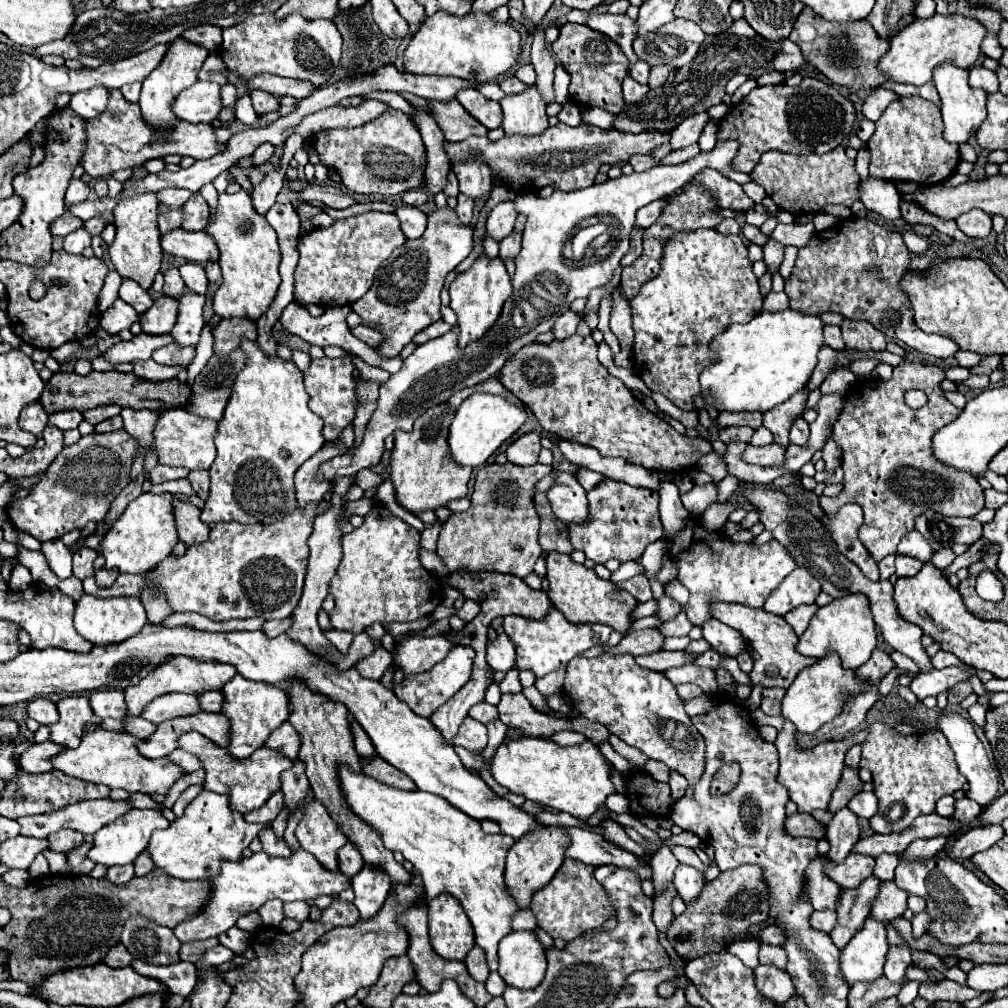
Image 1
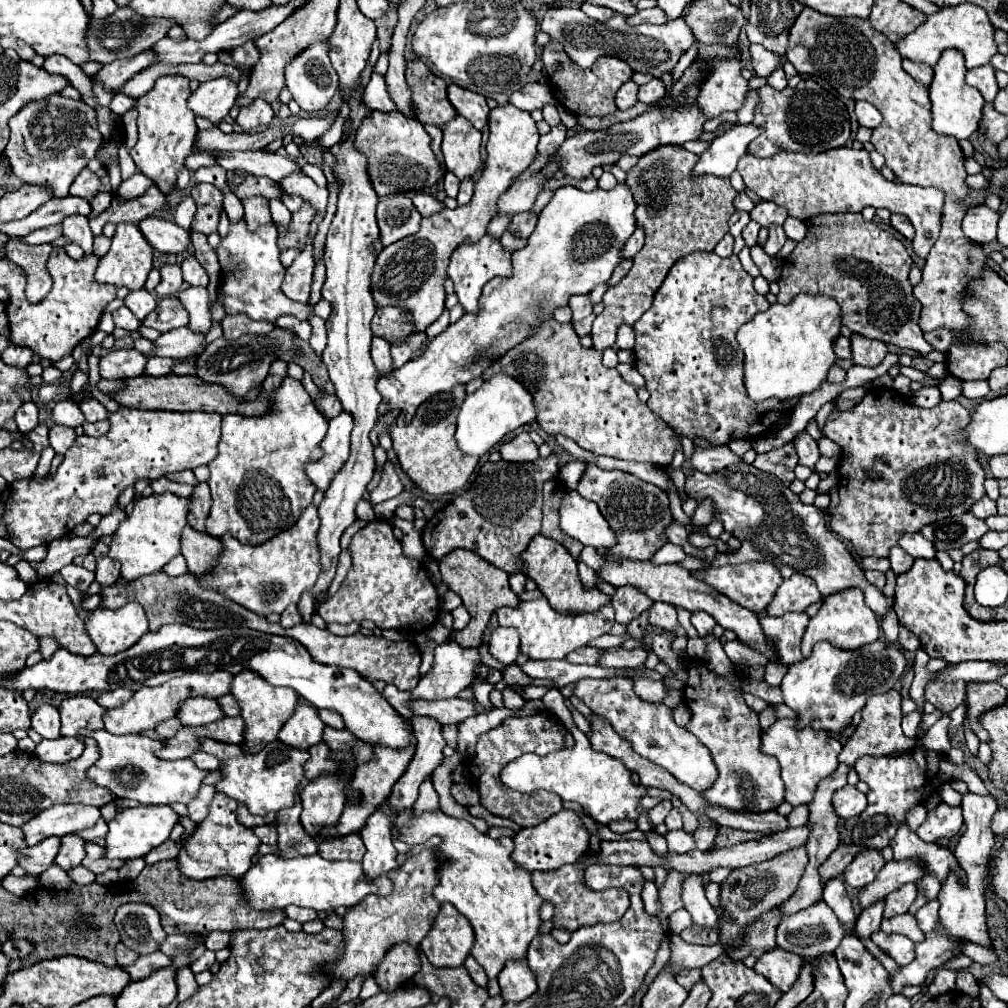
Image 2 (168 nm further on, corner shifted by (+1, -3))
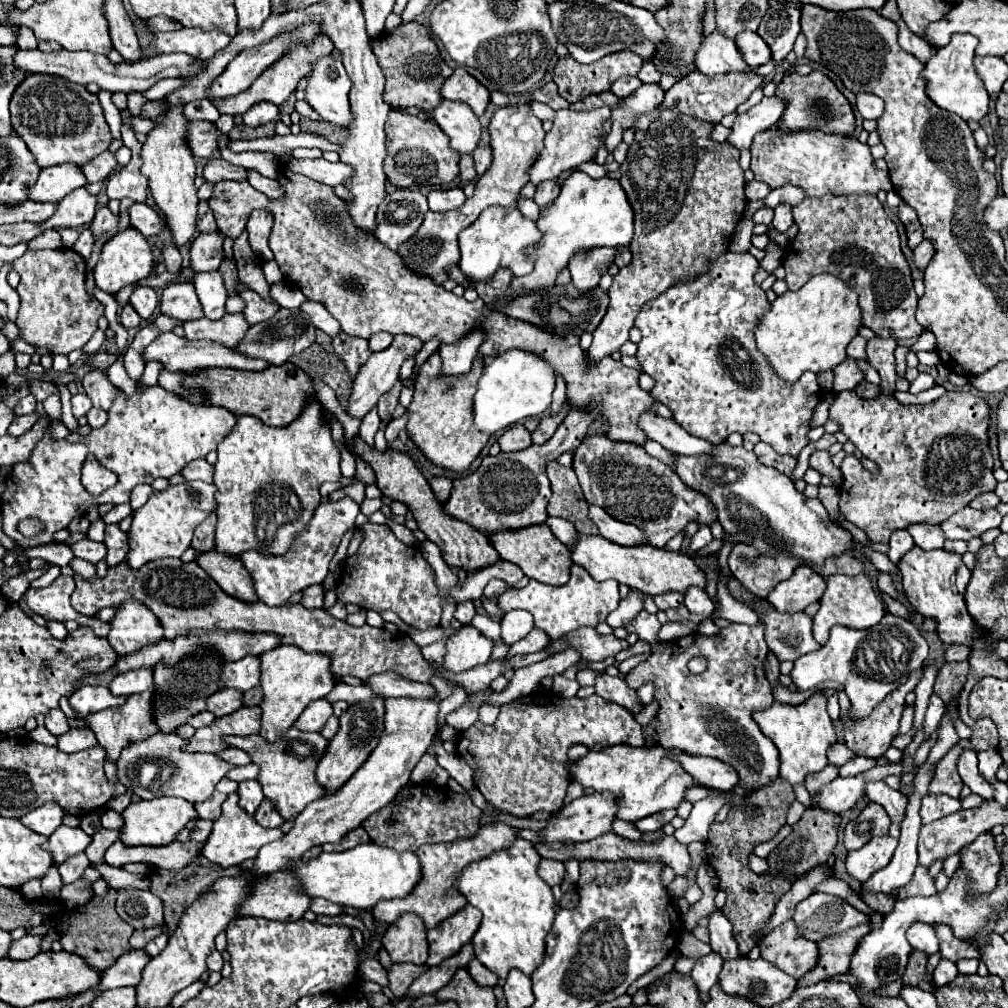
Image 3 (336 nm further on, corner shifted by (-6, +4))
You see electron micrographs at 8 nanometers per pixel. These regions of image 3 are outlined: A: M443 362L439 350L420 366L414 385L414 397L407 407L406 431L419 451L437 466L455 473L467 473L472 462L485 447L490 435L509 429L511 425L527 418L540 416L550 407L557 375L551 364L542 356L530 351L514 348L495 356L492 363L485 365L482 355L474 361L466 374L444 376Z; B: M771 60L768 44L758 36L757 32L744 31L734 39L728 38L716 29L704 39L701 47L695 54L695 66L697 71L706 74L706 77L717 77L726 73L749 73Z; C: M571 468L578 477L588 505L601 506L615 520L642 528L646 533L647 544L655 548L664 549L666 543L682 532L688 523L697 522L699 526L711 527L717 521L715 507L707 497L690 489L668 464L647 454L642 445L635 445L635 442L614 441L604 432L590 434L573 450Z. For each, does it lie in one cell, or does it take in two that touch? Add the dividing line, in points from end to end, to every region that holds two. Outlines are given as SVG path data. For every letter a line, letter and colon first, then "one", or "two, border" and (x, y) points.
A: two, border (485, 365), (473, 395), (472, 421), (478, 430), (489, 435)
B: two, border (734, 39), (741, 56), (753, 68)
C: one

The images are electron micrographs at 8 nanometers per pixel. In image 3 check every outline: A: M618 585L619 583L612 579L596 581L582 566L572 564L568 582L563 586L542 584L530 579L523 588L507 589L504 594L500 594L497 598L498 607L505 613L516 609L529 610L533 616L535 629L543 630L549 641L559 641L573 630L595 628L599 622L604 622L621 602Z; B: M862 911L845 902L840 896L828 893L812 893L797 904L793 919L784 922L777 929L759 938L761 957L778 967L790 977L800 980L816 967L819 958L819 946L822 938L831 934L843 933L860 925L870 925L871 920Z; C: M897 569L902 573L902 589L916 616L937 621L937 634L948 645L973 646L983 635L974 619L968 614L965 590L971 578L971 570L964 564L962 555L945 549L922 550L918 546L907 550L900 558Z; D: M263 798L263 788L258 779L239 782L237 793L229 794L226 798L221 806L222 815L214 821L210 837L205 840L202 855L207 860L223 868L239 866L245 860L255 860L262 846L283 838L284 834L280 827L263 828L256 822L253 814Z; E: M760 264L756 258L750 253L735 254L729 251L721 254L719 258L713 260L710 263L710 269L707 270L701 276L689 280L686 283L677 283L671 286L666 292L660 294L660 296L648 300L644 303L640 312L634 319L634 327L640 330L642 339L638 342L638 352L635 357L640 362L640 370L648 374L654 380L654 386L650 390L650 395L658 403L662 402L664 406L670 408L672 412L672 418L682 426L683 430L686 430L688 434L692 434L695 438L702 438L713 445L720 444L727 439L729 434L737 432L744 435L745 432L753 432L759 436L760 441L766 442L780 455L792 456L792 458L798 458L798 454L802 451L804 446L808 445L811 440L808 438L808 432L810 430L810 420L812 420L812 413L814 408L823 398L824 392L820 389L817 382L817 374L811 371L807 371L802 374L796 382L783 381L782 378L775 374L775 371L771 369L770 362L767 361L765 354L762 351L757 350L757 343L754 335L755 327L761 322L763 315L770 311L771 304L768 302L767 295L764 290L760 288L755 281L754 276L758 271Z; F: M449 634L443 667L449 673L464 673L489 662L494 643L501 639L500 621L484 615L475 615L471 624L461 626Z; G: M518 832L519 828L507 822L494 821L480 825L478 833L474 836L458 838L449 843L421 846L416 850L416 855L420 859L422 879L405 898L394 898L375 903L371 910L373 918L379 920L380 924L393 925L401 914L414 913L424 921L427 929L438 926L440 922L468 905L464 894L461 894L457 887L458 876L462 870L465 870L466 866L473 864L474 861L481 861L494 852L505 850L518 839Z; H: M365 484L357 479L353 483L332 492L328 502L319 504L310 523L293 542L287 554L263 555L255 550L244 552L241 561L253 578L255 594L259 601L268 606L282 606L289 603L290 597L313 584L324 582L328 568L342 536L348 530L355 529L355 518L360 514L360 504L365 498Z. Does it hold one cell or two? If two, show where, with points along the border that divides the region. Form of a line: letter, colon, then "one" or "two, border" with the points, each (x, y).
A: one
B: two, border (793, 919), (796, 929), (804, 937), (816, 942)
C: one
D: two, border (237, 793), (238, 804), (252, 815)
E: one
F: two, border (470, 624), (479, 628), (493, 641)
G: one
H: two, border (330, 501), (349, 496), (359, 505)

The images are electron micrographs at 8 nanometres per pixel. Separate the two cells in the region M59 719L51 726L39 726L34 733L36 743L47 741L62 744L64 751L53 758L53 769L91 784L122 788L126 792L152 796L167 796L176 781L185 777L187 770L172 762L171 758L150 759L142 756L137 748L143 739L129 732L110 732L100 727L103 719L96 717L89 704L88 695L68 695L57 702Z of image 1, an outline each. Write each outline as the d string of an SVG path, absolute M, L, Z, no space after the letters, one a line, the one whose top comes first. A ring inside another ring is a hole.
M68 695L57 702L59 719L51 726L39 726L34 733L36 743L47 741L62 744L65 748L77 748L87 725L100 725L103 719L96 717L89 704L88 695Z
M87 725L77 748L65 748L53 758L53 769L91 784L105 785L111 789L122 788L130 794L143 792L149 796L167 796L176 781L185 777L187 770L172 762L171 758L150 759L142 756L137 748L139 742L143 742L143 739L124 730L110 732L100 725Z

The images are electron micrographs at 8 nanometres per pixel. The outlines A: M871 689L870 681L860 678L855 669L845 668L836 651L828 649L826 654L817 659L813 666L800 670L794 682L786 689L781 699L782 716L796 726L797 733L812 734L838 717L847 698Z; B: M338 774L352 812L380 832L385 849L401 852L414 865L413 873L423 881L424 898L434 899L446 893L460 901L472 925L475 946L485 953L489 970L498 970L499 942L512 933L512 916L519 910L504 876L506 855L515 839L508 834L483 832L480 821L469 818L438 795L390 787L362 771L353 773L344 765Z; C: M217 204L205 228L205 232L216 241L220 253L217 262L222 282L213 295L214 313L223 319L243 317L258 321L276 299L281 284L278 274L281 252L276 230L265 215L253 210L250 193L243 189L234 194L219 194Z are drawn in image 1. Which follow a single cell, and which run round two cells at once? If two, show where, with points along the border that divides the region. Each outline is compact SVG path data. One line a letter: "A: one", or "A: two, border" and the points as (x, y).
A: one
B: one
C: one

